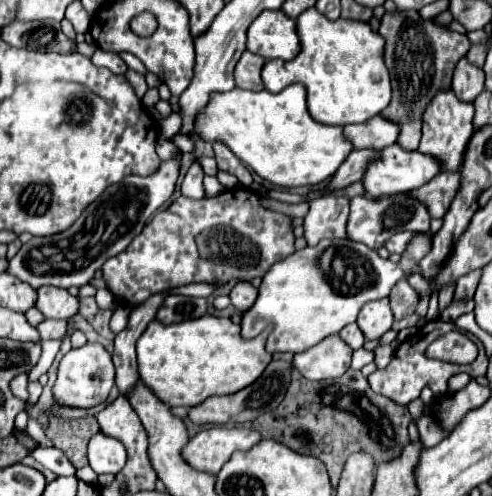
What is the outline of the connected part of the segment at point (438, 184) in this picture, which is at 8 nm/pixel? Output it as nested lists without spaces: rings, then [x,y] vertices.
[[[440,172],[428,184],[408,194],[420,196],[420,200],[428,204],[428,210],[432,212],[432,216],[442,218],[448,212],[448,206],[452,204],[454,196],[458,194],[458,188],[460,188],[460,172]]]

